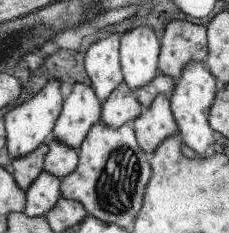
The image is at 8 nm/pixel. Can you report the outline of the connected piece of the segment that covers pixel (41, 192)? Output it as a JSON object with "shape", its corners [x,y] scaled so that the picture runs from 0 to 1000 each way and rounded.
{"shape":[[[183,730],[105,824],[100,914],[127,931],[192,927],[262,841],[258,773],[214,738]]]}

